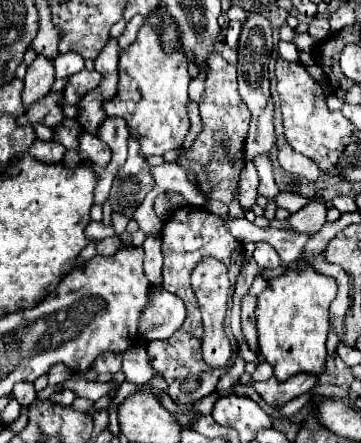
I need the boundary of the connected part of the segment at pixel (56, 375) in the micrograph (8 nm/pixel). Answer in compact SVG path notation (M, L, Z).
M55 365L55 367L47 373L47 377L49 377L49 385L63 383L63 381L67 381L71 375L73 375L73 371L67 369L67 365Z

